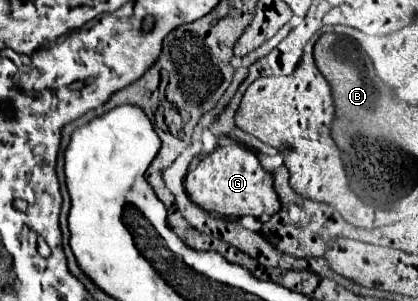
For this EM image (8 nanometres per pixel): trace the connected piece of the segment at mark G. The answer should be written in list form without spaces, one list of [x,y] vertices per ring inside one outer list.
[[[238,144],[222,146],[212,154],[204,156],[200,164],[188,172],[184,180],[184,188],[188,198],[198,208],[202,208],[204,212],[214,212],[218,216],[260,218],[262,214],[272,216],[282,208],[278,194],[274,190],[272,174],[260,166],[260,160],[252,150],[246,150]]]

